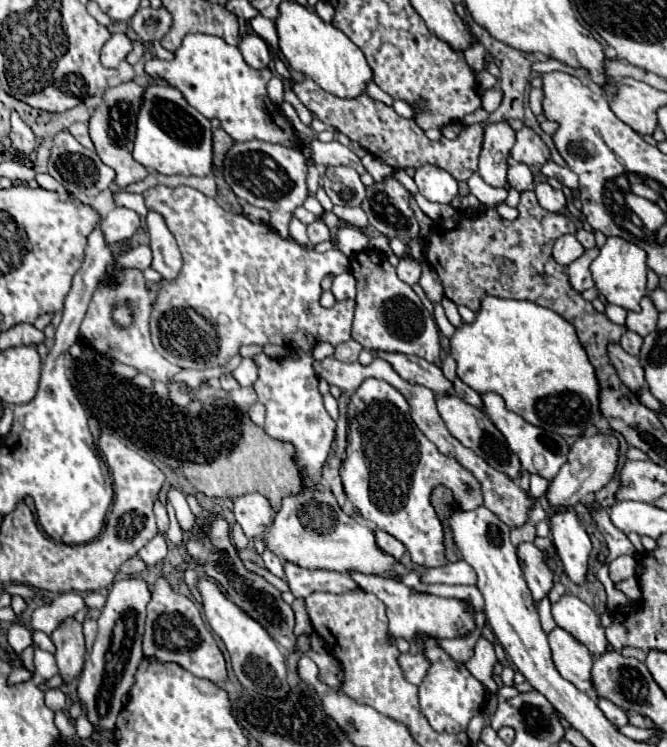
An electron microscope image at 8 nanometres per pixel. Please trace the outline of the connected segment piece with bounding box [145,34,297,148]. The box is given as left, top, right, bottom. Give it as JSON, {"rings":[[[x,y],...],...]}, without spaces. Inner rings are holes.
{"rings":[[[187,34],[173,60],[147,60],[145,72],[151,76],[165,78],[171,86],[179,88],[187,102],[203,116],[207,116],[209,120],[217,118],[223,130],[235,142],[263,140],[291,148],[297,140],[283,112],[267,96],[265,84],[271,78],[271,70],[253,70],[245,64],[239,48],[227,44],[219,36]]]}

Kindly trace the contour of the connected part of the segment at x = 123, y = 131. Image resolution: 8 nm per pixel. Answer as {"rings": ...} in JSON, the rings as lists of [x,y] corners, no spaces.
{"rings":[[[131,80],[105,90],[101,104],[97,106],[95,114],[89,120],[89,136],[95,144],[99,158],[117,172],[117,178],[115,178],[117,186],[139,182],[149,174],[147,168],[135,162],[131,156],[131,148],[135,140],[135,120],[139,116],[139,104],[143,104],[143,88],[145,88],[143,84],[137,84]]]}

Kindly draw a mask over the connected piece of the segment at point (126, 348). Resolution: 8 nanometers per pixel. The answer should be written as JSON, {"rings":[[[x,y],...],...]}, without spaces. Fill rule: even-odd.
{"rings":[[[111,266],[111,270],[103,276],[103,280],[99,282],[99,288],[95,290],[95,294],[91,298],[91,304],[89,304],[87,314],[85,314],[81,328],[79,328],[79,338],[83,342],[91,344],[99,354],[107,356],[109,360],[127,364],[127,366],[147,374],[151,380],[161,380],[161,382],[167,384],[175,374],[181,372],[181,368],[177,364],[167,362],[163,356],[159,356],[159,352],[155,352],[155,346],[151,344],[149,316],[153,312],[153,304],[155,304],[157,294],[159,294],[159,282],[155,282],[149,290],[141,270]],[[119,298],[131,300],[135,304],[135,322],[129,330],[119,330],[111,320],[111,308]]]}

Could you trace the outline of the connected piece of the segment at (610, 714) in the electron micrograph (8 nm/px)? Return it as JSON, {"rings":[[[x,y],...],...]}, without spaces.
{"rings":[[[597,700],[597,706],[603,710],[603,714],[615,724],[615,726],[627,726],[629,724],[629,720],[627,720],[627,714],[621,710],[621,708],[617,708],[615,704],[611,704],[609,700]]]}

